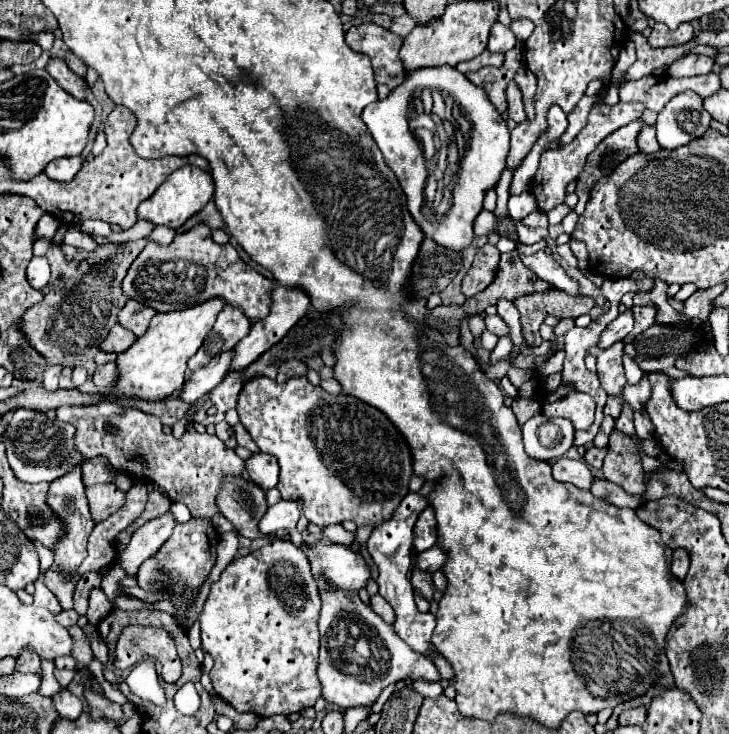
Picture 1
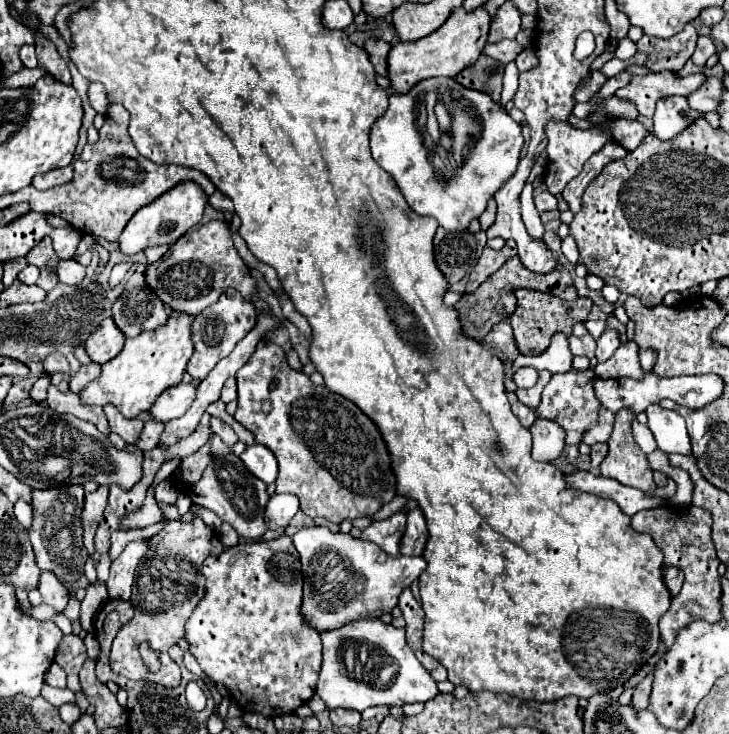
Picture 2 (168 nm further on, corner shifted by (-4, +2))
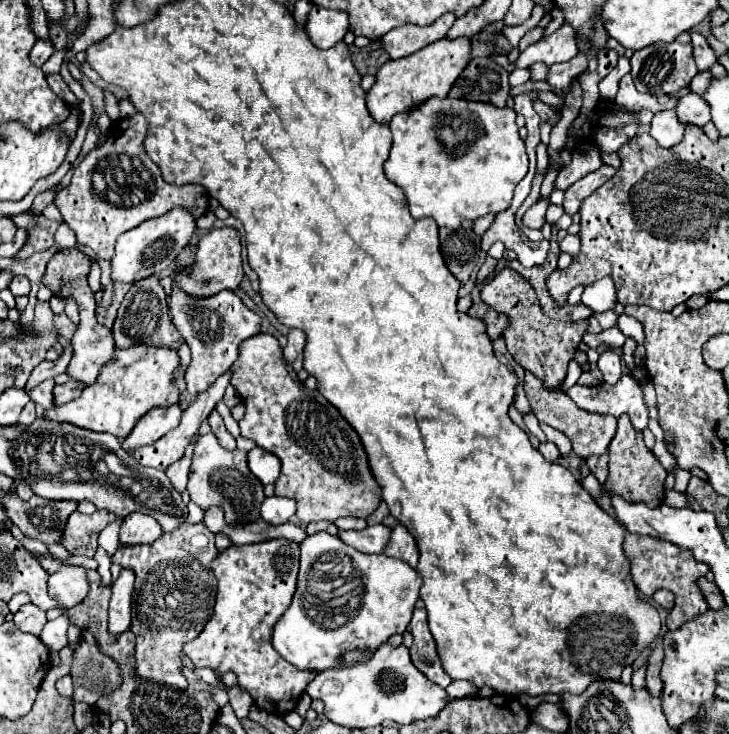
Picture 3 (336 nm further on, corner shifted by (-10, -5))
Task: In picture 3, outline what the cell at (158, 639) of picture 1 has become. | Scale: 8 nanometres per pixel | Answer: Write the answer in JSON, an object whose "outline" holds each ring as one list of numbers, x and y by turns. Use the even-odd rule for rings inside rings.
{"outline":[[183,523,151,545,121,545,111,557,113,563,131,567,135,571,131,623,131,631,137,637,135,677,163,681,179,689,187,687,187,681,181,675,183,665,179,661,179,653,187,641,201,633,203,625,213,613,217,581,209,565,217,555,215,533,211,533,203,523]]}

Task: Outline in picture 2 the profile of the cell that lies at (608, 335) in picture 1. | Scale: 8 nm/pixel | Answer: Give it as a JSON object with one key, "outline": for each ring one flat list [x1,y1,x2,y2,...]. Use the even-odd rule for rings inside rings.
{"outline":[[605,330,603,336,597,340,597,350,595,350,595,358,597,362,605,362,607,358,613,356,613,352,619,348,619,334,615,330]]}

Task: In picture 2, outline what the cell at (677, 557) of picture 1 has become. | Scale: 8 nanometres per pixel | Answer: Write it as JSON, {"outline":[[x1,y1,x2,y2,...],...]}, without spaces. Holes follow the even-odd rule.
{"outline":[[667,568,663,570,663,578,665,578,665,586,669,586,669,594,675,596,683,586,683,574,677,572,675,568]]}

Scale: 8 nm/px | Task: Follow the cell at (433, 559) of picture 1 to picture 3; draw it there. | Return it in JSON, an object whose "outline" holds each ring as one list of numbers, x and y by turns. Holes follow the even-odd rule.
{"outline":[[319,531,309,535,301,543,301,569,297,591,291,609,275,625,273,643,275,649,295,667,323,671,333,667,337,659,351,649,375,649,385,643,393,633,403,633,411,621,411,613,419,599,421,575,405,561,391,559,387,555,369,555,353,549,337,535]]}

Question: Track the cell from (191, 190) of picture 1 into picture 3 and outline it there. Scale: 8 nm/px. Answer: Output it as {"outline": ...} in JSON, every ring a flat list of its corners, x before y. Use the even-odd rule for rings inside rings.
{"outline":[[173,207,161,217,143,221,143,225,137,225,135,229,129,229,123,233,115,245,115,257,111,259,111,279,129,283,129,281,139,281,149,275,159,275,163,273,175,257,185,249,197,231,197,219,191,217,191,213,185,207]]}

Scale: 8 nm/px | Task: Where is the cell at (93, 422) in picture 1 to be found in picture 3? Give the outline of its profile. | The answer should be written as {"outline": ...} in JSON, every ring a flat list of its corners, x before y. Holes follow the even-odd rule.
{"outline":[[47,379,43,381,39,387,35,387,29,397,33,401,37,401,39,405,43,405,43,409,53,409,55,407,55,395,53,395,53,387,55,387,55,381,53,379]]}

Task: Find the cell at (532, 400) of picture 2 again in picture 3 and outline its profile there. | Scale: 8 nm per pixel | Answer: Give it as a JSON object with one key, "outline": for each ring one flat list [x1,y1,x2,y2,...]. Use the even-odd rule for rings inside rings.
{"outline":[[533,411,531,413,527,413,527,415,523,415,523,421,525,421,525,425,527,425,527,429,539,439,539,441,545,441,545,437,543,437,543,431,539,429,539,421,537,421,537,417,533,415]]}

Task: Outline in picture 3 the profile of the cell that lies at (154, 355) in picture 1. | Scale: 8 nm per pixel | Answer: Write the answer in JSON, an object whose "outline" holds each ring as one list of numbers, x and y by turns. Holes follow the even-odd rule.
{"outline":[[133,345,129,349,117,349,115,359,109,361,97,381,89,385,79,399,69,401,57,409,45,411,47,419,67,421,93,431,107,431,115,437,127,437,137,421,157,405,179,403,181,391,173,383,173,373,181,367,179,353,165,347]]}

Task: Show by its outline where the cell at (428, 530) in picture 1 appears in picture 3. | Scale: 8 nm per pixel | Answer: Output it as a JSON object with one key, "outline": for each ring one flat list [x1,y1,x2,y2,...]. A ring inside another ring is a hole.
{"outline":[[401,523,393,529,391,535,391,545,385,549,385,555,393,557,393,559,403,559,409,565,417,565,419,563,419,549,417,549,417,541,411,535,411,531,407,531]]}

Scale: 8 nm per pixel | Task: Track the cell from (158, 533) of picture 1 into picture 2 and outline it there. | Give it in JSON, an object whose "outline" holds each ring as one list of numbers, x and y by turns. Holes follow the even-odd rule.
{"outline":[[141,538,141,540,129,542,125,546,125,550,119,554,119,558,113,560,111,574,109,574,107,582,105,582,109,598,113,598,113,600,129,600,133,578,135,578,135,568,137,568,139,560,143,558,143,554,147,550,149,550,149,546,145,544,145,538]]}

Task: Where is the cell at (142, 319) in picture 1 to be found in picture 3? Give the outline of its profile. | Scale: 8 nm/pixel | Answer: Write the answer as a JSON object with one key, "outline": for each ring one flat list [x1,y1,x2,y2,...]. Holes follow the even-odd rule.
{"outline":[[145,277,137,283,131,285,127,291,115,325,113,325,113,337,119,349,127,349,131,345,155,345,155,347,169,347,169,349,179,349,183,343,181,333,175,329,175,325,169,319,169,305,167,305,167,295,163,287,159,285,159,277]]}

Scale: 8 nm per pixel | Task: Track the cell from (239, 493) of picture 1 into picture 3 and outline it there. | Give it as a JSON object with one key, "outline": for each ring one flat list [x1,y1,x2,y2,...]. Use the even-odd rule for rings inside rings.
{"outline":[[213,433,201,435,197,439,187,491,191,495,191,501,197,503,201,509,221,507,225,511,225,521,231,527,241,525,241,521,251,523,261,519,259,507,265,499,265,493,263,493,263,485,247,467,247,453,241,449,225,451]]}

